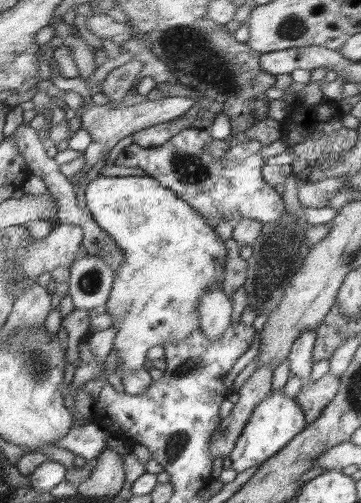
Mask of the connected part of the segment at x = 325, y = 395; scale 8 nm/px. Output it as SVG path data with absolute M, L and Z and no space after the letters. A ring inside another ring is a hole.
M331 371L326 372L321 378L303 384L300 392L294 398L299 407L303 408L309 423L315 422L321 411L327 408L327 403L335 398L339 390L340 377Z

